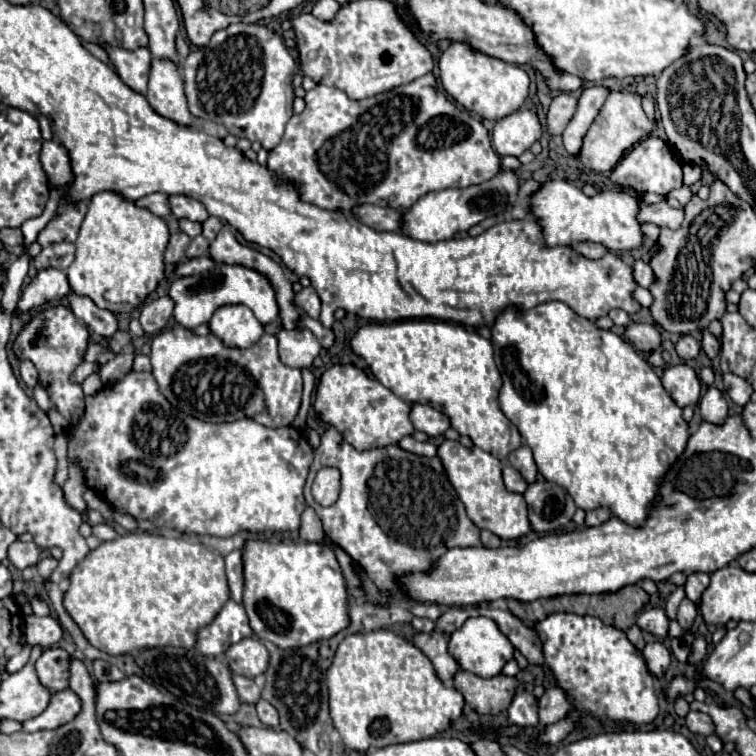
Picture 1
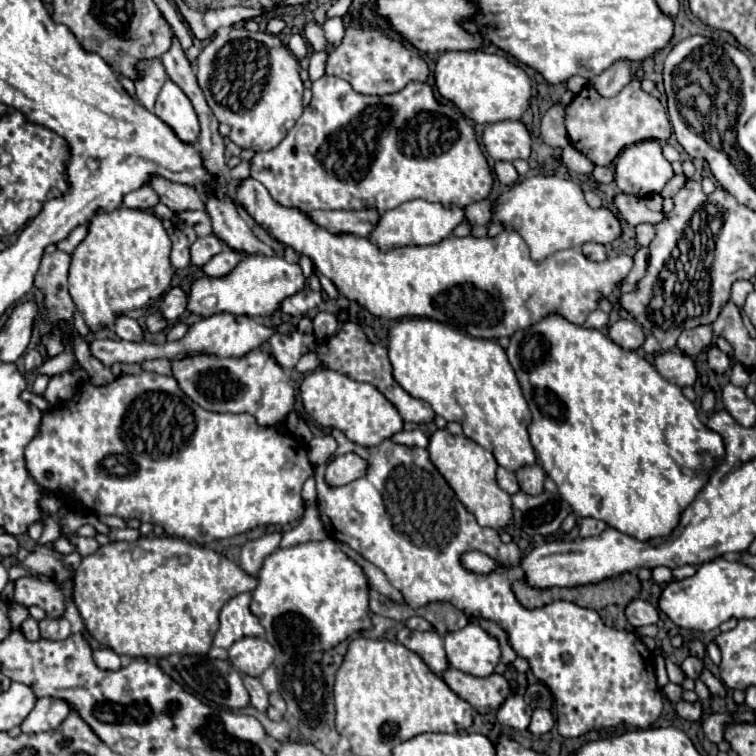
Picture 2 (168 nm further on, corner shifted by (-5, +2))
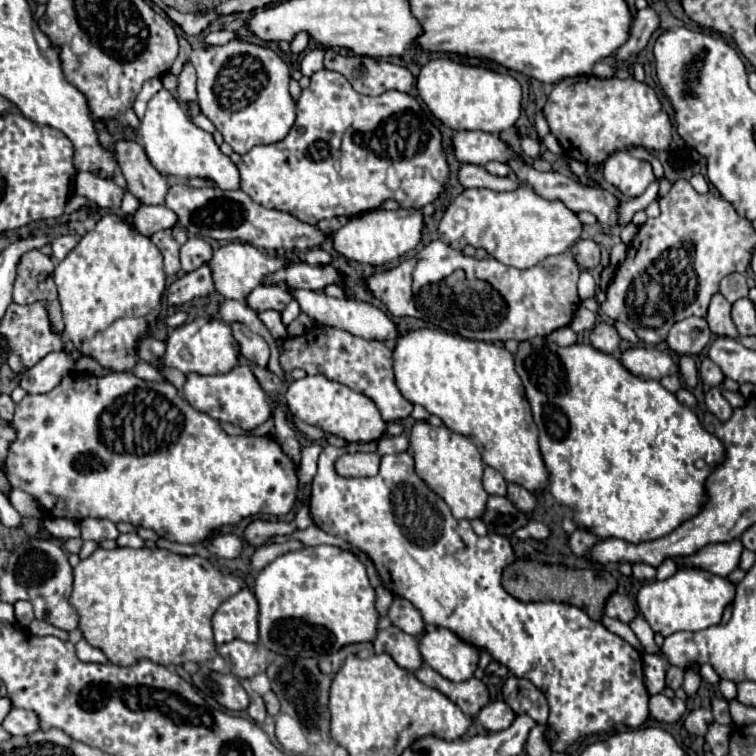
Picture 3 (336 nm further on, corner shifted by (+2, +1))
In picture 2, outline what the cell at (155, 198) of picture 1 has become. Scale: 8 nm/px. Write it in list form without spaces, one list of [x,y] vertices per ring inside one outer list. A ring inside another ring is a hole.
[[[150,186],[132,190],[132,192],[128,192],[128,196],[124,196],[124,200],[122,200],[122,206],[126,206],[126,208],[136,208],[136,210],[150,210],[154,204],[158,204],[158,196],[156,196],[156,192],[152,192]]]

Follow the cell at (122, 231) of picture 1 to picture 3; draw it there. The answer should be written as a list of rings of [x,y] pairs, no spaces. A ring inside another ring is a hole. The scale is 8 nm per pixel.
[[[103,215],[99,221],[97,221],[97,225],[95,225],[95,229],[91,231],[91,233],[85,233],[83,237],[81,237],[81,241],[77,243],[77,247],[61,261],[61,263],[57,263],[57,267],[55,267],[55,273],[53,273],[53,279],[55,279],[55,283],[57,283],[57,291],[59,291],[59,301],[61,301],[61,309],[63,309],[63,321],[65,321],[65,337],[69,337],[73,343],[75,343],[75,347],[83,353],[83,355],[89,355],[89,357],[93,357],[93,359],[97,359],[103,367],[109,367],[109,369],[113,369],[113,371],[131,371],[133,369],[133,365],[135,365],[135,345],[137,345],[137,333],[133,335],[133,341],[131,343],[125,343],[125,337],[123,337],[123,345],[111,345],[109,341],[107,341],[107,337],[109,335],[105,335],[105,327],[109,327],[115,319],[121,319],[121,317],[143,317],[145,321],[153,321],[153,319],[157,319],[157,315],[159,315],[159,311],[161,311],[161,297],[163,297],[163,293],[165,293],[165,273],[163,273],[163,257],[161,257],[161,251],[157,249],[157,245],[149,239],[149,237],[145,237],[145,235],[141,235],[141,233],[137,233],[129,223],[125,223],[119,215]]]

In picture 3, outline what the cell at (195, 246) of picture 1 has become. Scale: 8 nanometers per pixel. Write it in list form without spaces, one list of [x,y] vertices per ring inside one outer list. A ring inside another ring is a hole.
[[[189,237],[187,243],[181,247],[181,269],[183,271],[195,271],[201,265],[205,265],[213,255],[213,249],[209,245],[209,241],[205,241],[203,237]]]

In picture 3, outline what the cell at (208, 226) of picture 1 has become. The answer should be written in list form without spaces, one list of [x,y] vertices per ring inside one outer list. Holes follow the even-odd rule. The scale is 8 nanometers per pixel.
[[[143,205],[135,215],[133,215],[133,225],[139,233],[151,237],[153,233],[157,233],[159,229],[169,229],[177,223],[177,215],[165,207],[165,205]]]

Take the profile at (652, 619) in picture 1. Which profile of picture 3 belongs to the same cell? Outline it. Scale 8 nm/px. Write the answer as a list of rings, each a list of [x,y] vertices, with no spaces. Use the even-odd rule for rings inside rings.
[[[613,593],[605,605],[605,615],[613,617],[613,619],[619,619],[623,623],[631,623],[635,617],[637,617],[637,609],[633,605],[633,601],[627,597],[627,595],[621,595],[621,593]]]

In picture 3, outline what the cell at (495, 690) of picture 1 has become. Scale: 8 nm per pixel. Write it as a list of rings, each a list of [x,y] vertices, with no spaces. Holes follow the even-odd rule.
[[[423,665],[423,667],[415,673],[415,677],[417,677],[421,683],[425,683],[425,685],[437,689],[437,691],[441,691],[441,693],[443,693],[445,697],[449,697],[455,705],[459,705],[461,711],[463,711],[465,715],[469,715],[469,717],[475,717],[475,715],[489,703],[489,689],[487,689],[487,685],[485,685],[481,679],[475,679],[475,677],[473,677],[473,679],[463,681],[463,683],[453,683],[453,681],[441,677],[441,675],[439,675],[435,669],[431,669],[429,665]]]

